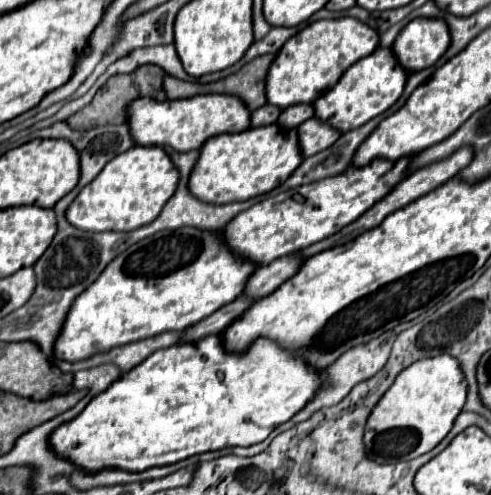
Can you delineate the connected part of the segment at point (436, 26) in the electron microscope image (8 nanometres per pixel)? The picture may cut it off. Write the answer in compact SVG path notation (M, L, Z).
M416 18L398 34L392 48L408 72L418 72L434 66L448 46L448 26L440 18Z

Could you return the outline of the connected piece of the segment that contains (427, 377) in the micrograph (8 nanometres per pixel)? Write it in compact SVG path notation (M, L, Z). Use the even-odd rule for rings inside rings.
M438 354L414 362L396 376L388 394L382 396L368 418L364 434L368 458L378 464L394 464L430 452L452 430L466 404L466 394L468 384L464 382L464 372L460 370L460 362L450 354Z

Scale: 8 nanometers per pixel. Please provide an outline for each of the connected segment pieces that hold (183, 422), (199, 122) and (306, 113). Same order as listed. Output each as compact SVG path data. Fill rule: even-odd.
M214 334L200 342L182 342L156 350L142 364L122 374L106 392L92 398L80 416L60 426L52 434L50 444L60 456L88 472L102 468L142 472L152 466L186 460L194 454L264 442L276 426L292 420L312 402L324 384L326 380L320 368L308 366L308 362L300 362L300 358L292 358L292 354L284 354L284 350L280 350L276 342L268 342L268 338L258 338L244 354L228 354L224 352L222 336Z
M204 94L192 96L188 100L166 100L156 102L152 98L138 98L128 106L128 126L136 144L154 144L154 146L172 146L178 152L200 150L204 142L218 134L242 132L250 128L250 110L232 98L230 94Z
M300 104L300 106L290 106L286 110L282 110L280 118L278 118L278 124L284 126L284 128L298 128L302 122L310 120L314 116L314 106L308 104Z

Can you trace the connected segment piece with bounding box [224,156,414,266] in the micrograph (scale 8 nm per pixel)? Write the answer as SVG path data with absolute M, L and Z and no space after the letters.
M414 156L400 160L376 158L372 164L352 166L344 174L292 188L278 194L276 198L266 198L246 212L238 214L224 228L226 244L236 254L250 258L254 264L258 262L258 266L266 266L268 262L274 262L286 254L330 238L344 226L356 222L356 218L360 218L360 214L370 210L376 202L380 202L380 198L384 198L392 186L408 178L408 162L412 162L412 158Z

